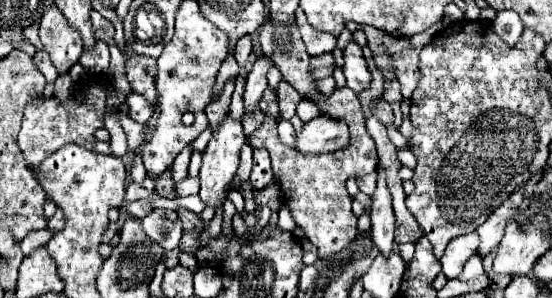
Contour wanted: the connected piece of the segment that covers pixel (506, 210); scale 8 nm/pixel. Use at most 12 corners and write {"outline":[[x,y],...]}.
{"outline":[[520,186],[490,214],[482,226],[478,254],[498,246],[508,220],[524,198]]}

